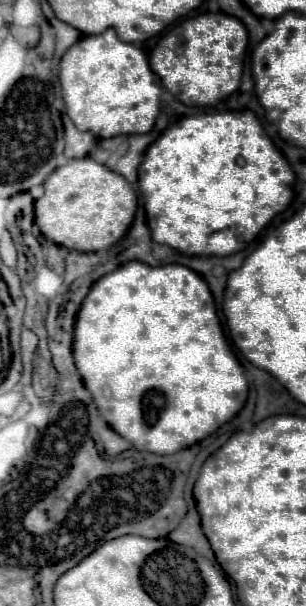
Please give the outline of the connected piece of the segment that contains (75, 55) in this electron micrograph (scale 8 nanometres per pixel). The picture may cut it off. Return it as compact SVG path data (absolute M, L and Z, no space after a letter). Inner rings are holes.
M107 29L101 35L81 37L61 57L59 79L61 79L61 87L63 87L63 99L67 105L67 113L79 131L91 131L95 137L101 137L101 139L151 131L155 117L159 113L161 81L151 71L145 51L141 51L139 47L135 47L131 43L119 41L119 37L113 29Z

